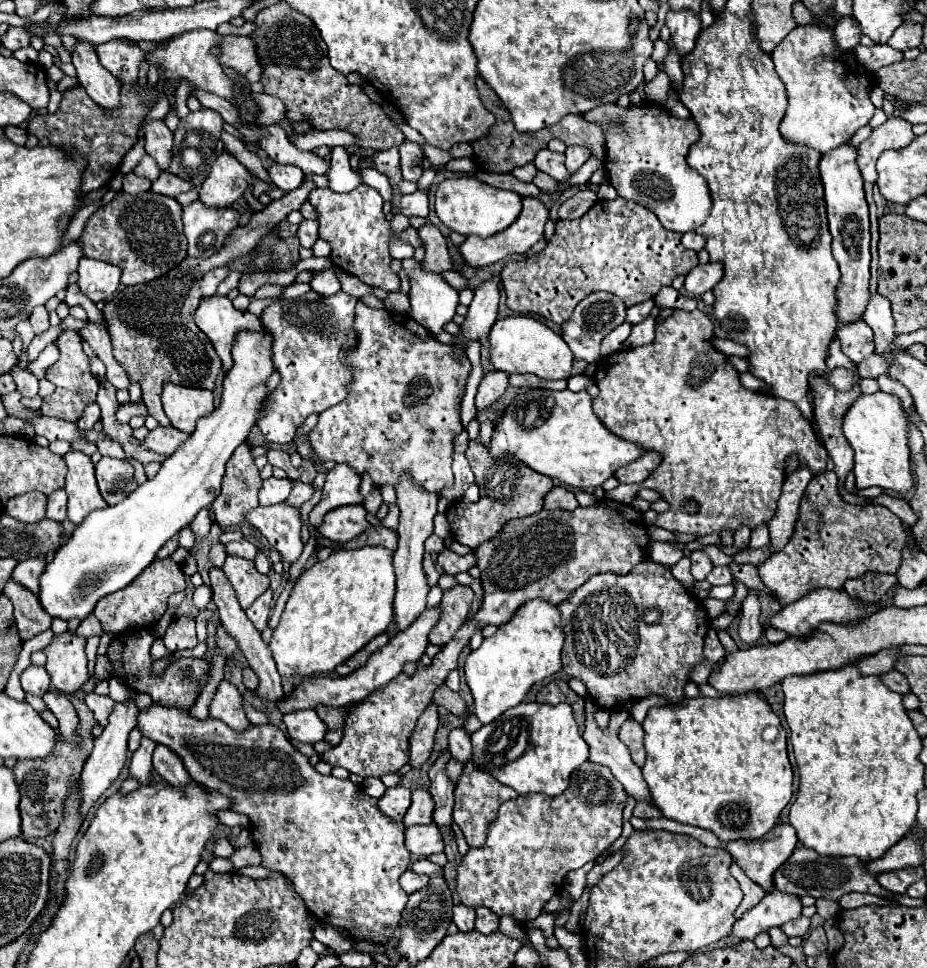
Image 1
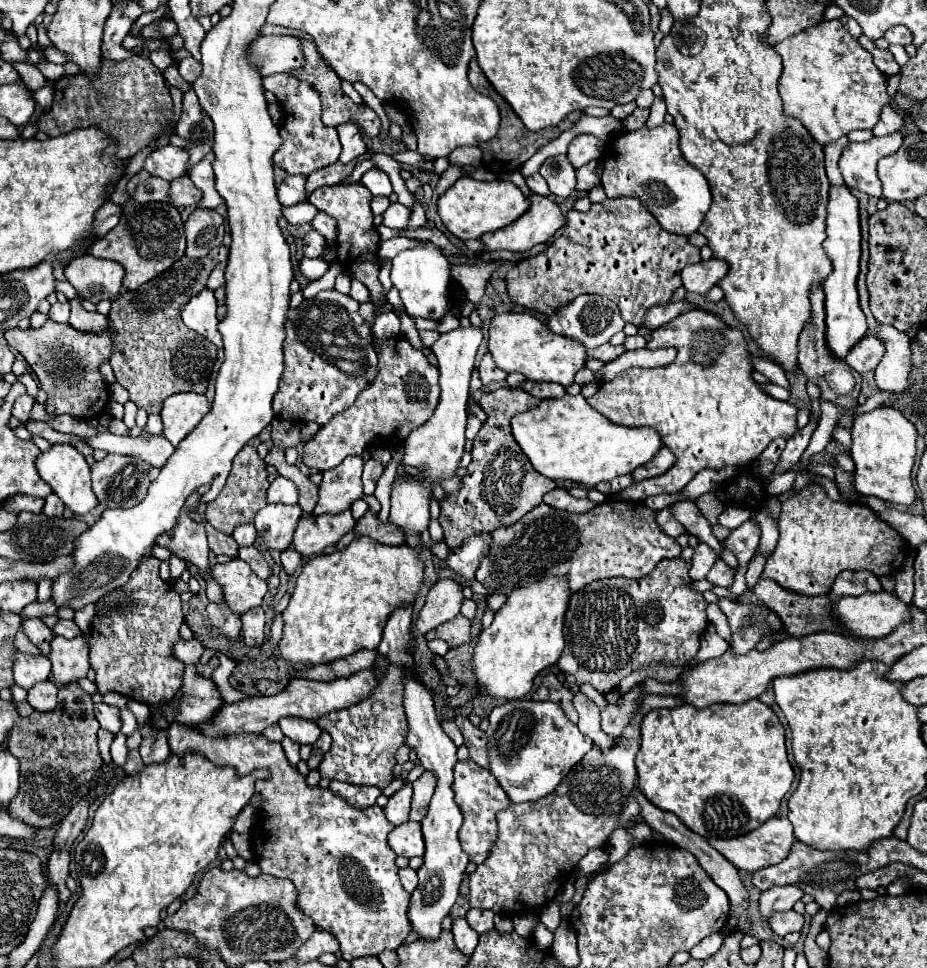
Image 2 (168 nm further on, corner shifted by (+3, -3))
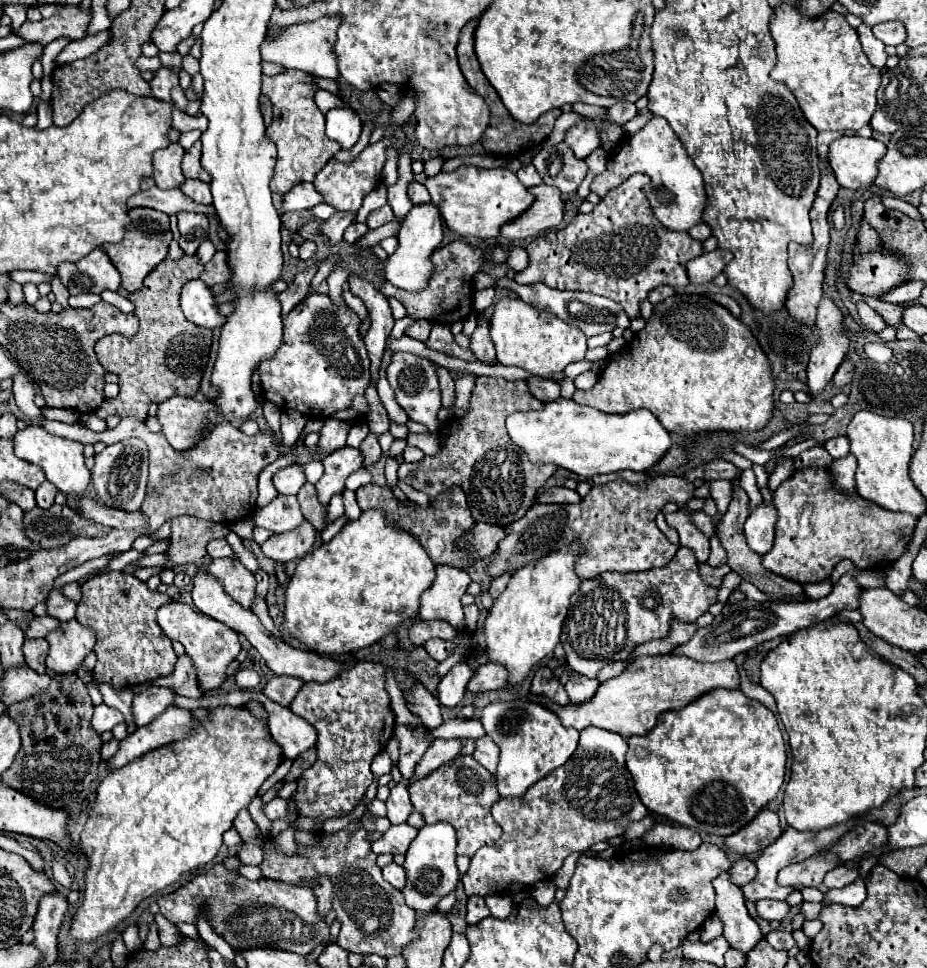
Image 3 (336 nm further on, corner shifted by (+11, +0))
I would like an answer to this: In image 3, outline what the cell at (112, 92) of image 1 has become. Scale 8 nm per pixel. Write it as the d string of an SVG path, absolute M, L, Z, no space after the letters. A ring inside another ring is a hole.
M61 5L61 11L57 11L49 19L41 19L37 23L25 21L25 25L19 27L15 35L19 35L25 41L31 43L51 43L59 37L71 37L73 41L83 39L87 25L91 21L91 11L81 11L73 5Z

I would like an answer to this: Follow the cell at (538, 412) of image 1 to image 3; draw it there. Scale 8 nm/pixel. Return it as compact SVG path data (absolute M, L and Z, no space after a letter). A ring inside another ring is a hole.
M557 399L547 403L541 411L509 415L507 433L533 463L555 463L585 479L623 469L645 473L657 465L671 447L669 431L647 409L609 415L593 407L579 405L573 399Z

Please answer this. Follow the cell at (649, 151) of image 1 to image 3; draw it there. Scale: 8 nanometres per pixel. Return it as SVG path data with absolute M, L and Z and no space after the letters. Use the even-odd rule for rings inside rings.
M651 117L649 123L635 135L621 141L621 149L609 157L607 169L591 183L591 191L605 197L613 187L621 185L633 173L649 175L651 183L645 187L645 195L651 201L655 217L671 231L689 231L701 221L707 195L703 189L701 171L689 159L679 137L673 133L663 117Z

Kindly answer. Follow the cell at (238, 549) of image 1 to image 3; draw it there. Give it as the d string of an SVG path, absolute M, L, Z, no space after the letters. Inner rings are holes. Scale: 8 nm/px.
M189 515L171 519L171 527L173 539L169 549L165 551L167 559L171 561L171 569L175 569L177 565L199 561L203 555L207 555L205 545L211 539L223 539L229 533L227 525L217 525L213 521Z

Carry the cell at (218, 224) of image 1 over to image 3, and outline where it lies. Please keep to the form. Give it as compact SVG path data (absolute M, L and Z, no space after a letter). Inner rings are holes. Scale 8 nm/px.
M177 213L177 225L179 225L179 245L185 251L185 255L195 255L197 247L209 237L209 219L201 213Z

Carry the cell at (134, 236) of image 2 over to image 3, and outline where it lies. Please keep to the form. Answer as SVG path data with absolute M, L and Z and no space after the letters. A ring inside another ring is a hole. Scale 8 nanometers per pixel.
M139 207L139 209L131 209L129 217L131 217L131 223L125 231L123 241L115 243L115 245L103 245L103 251L111 257L113 265L121 273L121 279L123 279L121 287L127 289L129 293L133 293L143 287L145 277L167 257L167 247L169 247L173 235L169 229L169 217L161 211Z

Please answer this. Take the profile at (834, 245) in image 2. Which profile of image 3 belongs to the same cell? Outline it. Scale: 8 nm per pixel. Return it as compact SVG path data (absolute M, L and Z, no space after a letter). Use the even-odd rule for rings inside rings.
M829 297L821 299L815 325L819 329L819 343L813 347L807 365L807 387L811 397L825 389L849 349L849 339L843 329L843 315Z

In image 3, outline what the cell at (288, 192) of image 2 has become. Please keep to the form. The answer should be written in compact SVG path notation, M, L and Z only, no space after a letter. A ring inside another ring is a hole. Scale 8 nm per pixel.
M301 183L301 185L295 185L283 197L283 213L299 211L299 209L313 209L319 203L323 203L323 195L315 189L315 185L313 183Z

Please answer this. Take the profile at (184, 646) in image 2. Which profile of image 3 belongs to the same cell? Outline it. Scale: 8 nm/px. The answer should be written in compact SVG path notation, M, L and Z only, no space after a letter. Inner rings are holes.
M181 655L175 663L175 669L171 675L165 677L157 677L153 681L147 681L143 685L133 687L135 693L139 693L145 687L169 687L173 689L177 695L183 697L191 697L191 699L199 699L201 691L197 689L197 679L195 679L195 669L193 669L193 661L189 661L189 657Z

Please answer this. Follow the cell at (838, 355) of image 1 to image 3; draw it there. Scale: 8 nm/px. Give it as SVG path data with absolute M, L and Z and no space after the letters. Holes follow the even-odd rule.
M819 161L819 171L821 171L821 185L817 189L815 201L811 205L811 225L813 225L813 243L799 245L799 243L789 243L789 271L793 275L793 287L787 293L787 309L791 317L803 325L813 327L815 325L815 313L817 305L821 301L821 283L823 283L823 271L825 271L825 261L827 261L827 245L829 245L829 223L827 223L827 211L839 191L839 183L835 179L833 169L829 163Z

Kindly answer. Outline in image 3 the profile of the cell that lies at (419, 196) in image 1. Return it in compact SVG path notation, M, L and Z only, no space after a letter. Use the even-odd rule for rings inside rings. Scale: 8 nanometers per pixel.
M385 205L385 207L377 209L377 211L371 211L365 223L367 223L367 227L369 227L369 229L377 229L377 227L381 227L381 225L389 223L389 221L393 221L393 211L391 211L391 207L389 207L389 205Z

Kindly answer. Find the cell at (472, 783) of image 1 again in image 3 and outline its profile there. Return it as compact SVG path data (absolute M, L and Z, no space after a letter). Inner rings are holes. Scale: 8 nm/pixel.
M459 755L431 771L427 777L411 781L409 795L415 811L425 819L425 823L447 821L453 825L457 833L457 855L473 857L477 849L493 845L501 837L501 827L491 817L491 805L499 799L495 777L489 775L471 755Z

